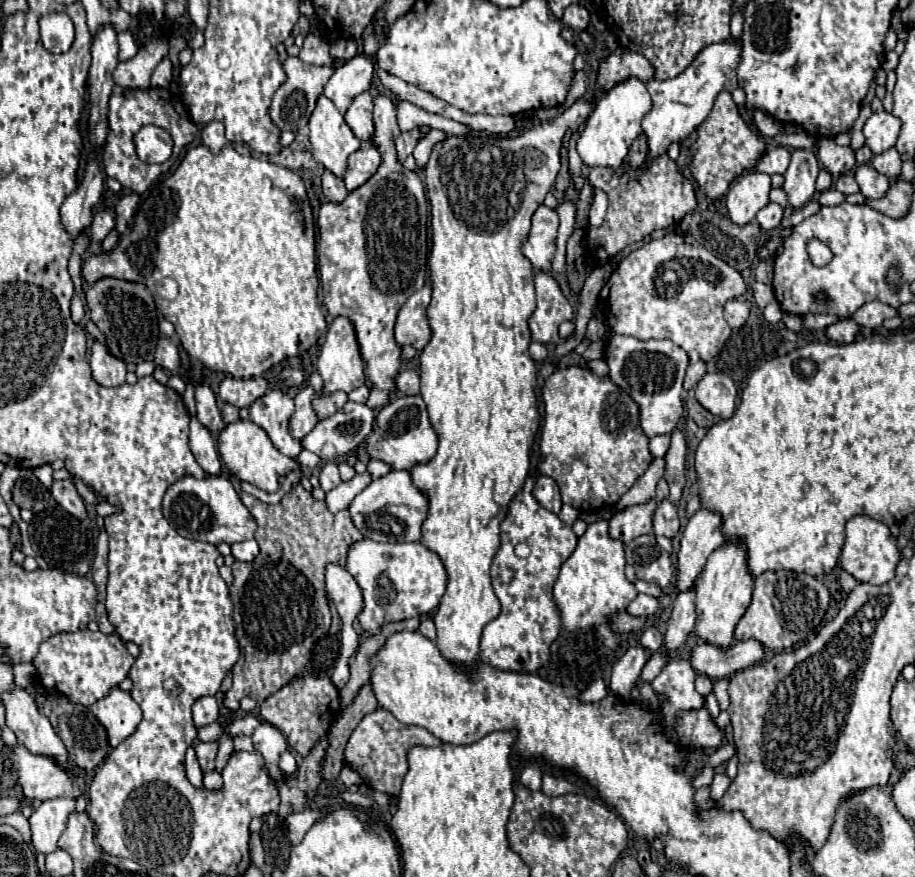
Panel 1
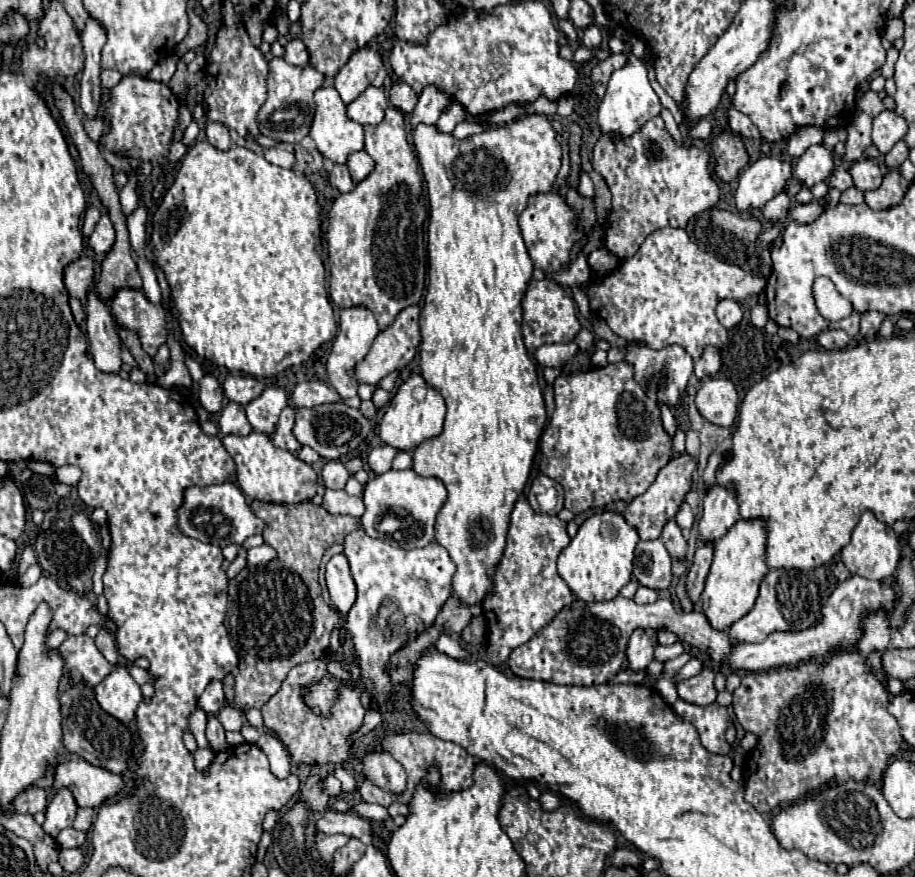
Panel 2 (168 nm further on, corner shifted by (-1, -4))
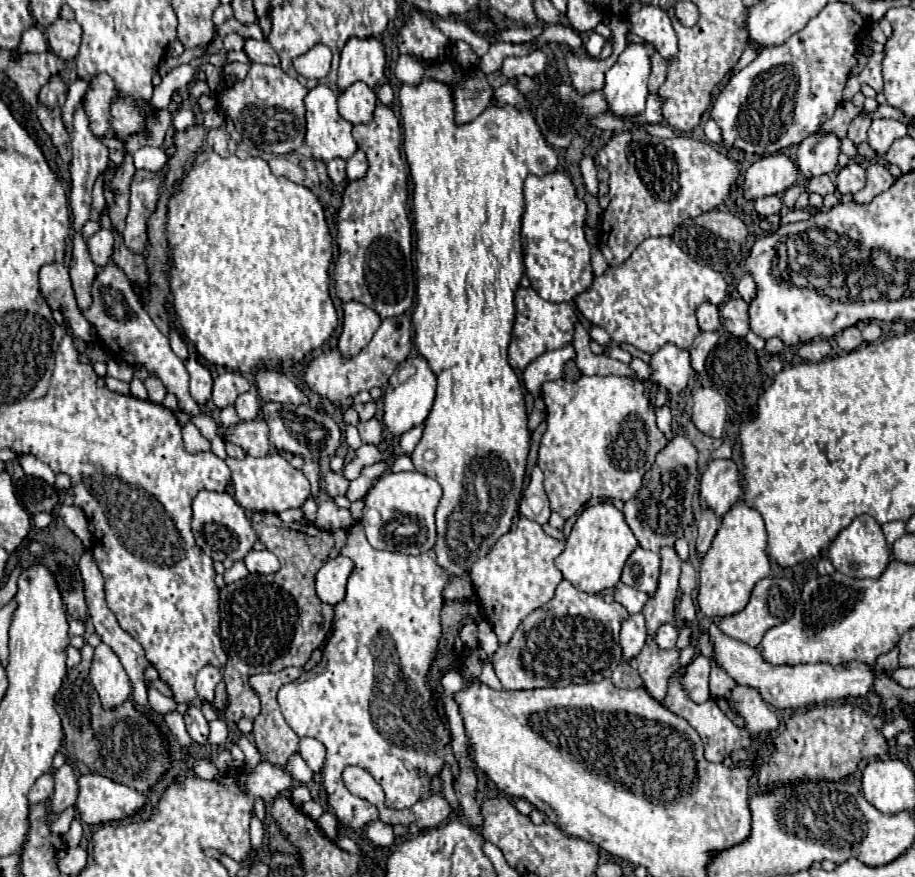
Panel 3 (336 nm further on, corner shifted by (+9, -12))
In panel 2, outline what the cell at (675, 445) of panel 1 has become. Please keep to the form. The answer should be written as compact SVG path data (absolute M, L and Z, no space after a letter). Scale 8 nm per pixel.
M682 504L680 512L676 514L676 524L678 524L682 530L690 530L690 528L692 528L692 524L694 524L694 516L692 516L688 504Z

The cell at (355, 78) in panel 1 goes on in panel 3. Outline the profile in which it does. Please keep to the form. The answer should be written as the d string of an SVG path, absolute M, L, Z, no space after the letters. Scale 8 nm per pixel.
M350 38L340 54L338 66L338 92L344 92L354 82L362 80L370 88L384 76L384 46L378 38Z

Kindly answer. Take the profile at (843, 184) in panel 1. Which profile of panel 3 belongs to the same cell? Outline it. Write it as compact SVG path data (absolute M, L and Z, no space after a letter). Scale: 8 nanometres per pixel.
M820 176L820 178L808 180L808 192L816 192L820 196L826 196L826 194L834 194L836 186L830 180L830 176Z

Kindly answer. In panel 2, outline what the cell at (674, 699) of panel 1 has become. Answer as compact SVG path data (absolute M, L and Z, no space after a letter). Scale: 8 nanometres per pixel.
M704 664L702 672L694 678L688 678L684 682L678 684L678 696L690 704L698 704L698 706L708 706L716 700L716 688L714 688L714 676L716 672L712 670L712 666Z

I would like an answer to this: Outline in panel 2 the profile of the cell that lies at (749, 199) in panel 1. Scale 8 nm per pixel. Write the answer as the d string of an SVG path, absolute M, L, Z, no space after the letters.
M764 156L750 164L740 176L736 190L736 206L742 212L754 214L770 198L780 194L792 178L792 162L776 156Z

